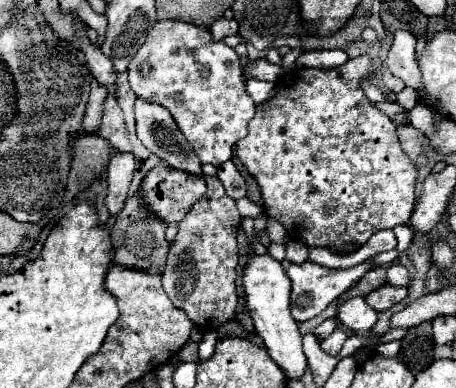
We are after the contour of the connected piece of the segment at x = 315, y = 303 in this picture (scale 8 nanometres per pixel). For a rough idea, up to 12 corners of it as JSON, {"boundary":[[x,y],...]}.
{"boundary":[[290,265],[292,317],[310,321],[374,265]]}

